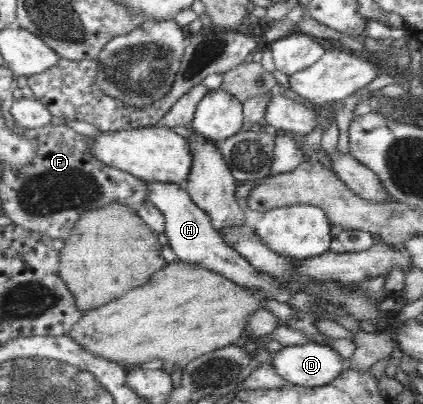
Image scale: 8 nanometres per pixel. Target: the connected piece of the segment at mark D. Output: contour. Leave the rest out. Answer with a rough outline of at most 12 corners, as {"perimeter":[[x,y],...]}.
{"perimeter":[[329,345],[283,346],[273,368],[299,386],[330,384],[349,361]]}

